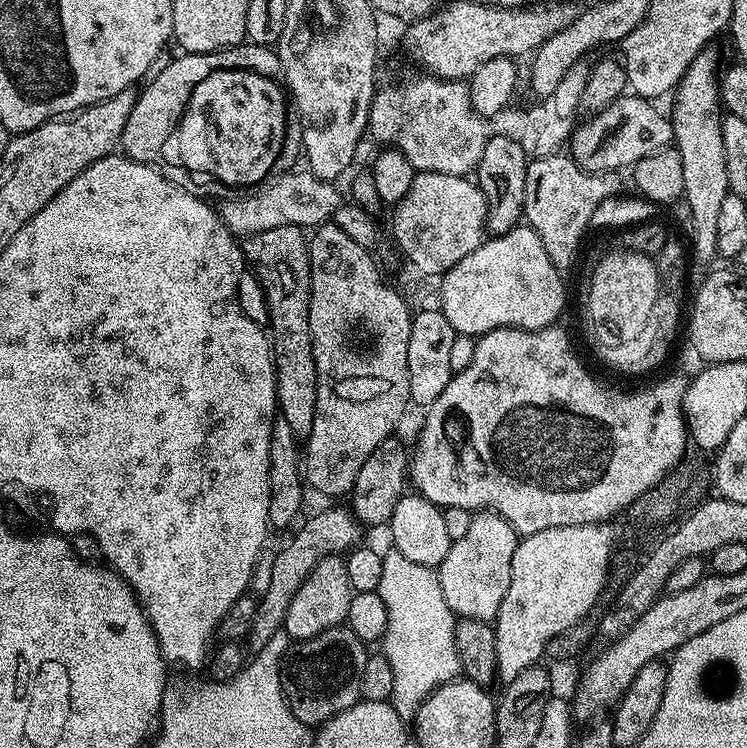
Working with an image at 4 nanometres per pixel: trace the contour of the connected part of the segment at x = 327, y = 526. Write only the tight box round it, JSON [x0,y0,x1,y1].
[246,508,361,655]

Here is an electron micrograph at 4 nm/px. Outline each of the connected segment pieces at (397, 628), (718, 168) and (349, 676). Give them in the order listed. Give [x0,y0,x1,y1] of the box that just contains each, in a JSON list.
[[380,550,461,721],[670,50,729,264],[278,626,369,726]]

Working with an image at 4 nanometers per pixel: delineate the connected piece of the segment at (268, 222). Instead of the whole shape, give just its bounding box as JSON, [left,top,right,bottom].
[218,170,342,238]

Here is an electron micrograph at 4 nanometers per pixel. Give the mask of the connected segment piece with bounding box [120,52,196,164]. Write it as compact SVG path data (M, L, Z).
M196 52L180 54L177 60L170 61L158 72L143 85L144 93L141 91L137 95L134 110L130 110L130 118L126 118L124 133L120 136L123 155L143 164L160 160L160 152L164 152L164 136L160 136L160 128L172 132L172 124L176 124L176 116L179 116L180 96L188 96L190 82L196 82Z

